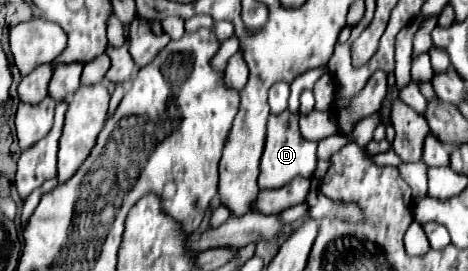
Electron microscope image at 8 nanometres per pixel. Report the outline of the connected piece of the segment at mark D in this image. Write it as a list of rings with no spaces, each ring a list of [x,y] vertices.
[[[283,111],[281,115],[271,115],[267,123],[267,139],[265,151],[261,157],[261,173],[259,173],[259,189],[277,189],[289,183],[293,177],[311,177],[317,163],[317,143],[307,141],[299,133],[299,115],[291,111]]]

